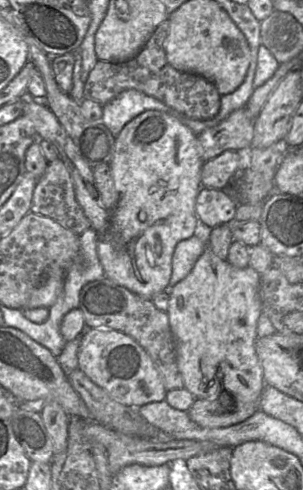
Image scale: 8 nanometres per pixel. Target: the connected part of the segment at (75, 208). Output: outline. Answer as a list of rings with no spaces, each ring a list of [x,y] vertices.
[[[60,158],[49,162],[44,174],[38,178],[33,192],[30,212],[49,217],[77,235],[91,227],[89,219],[76,199],[70,172]]]

